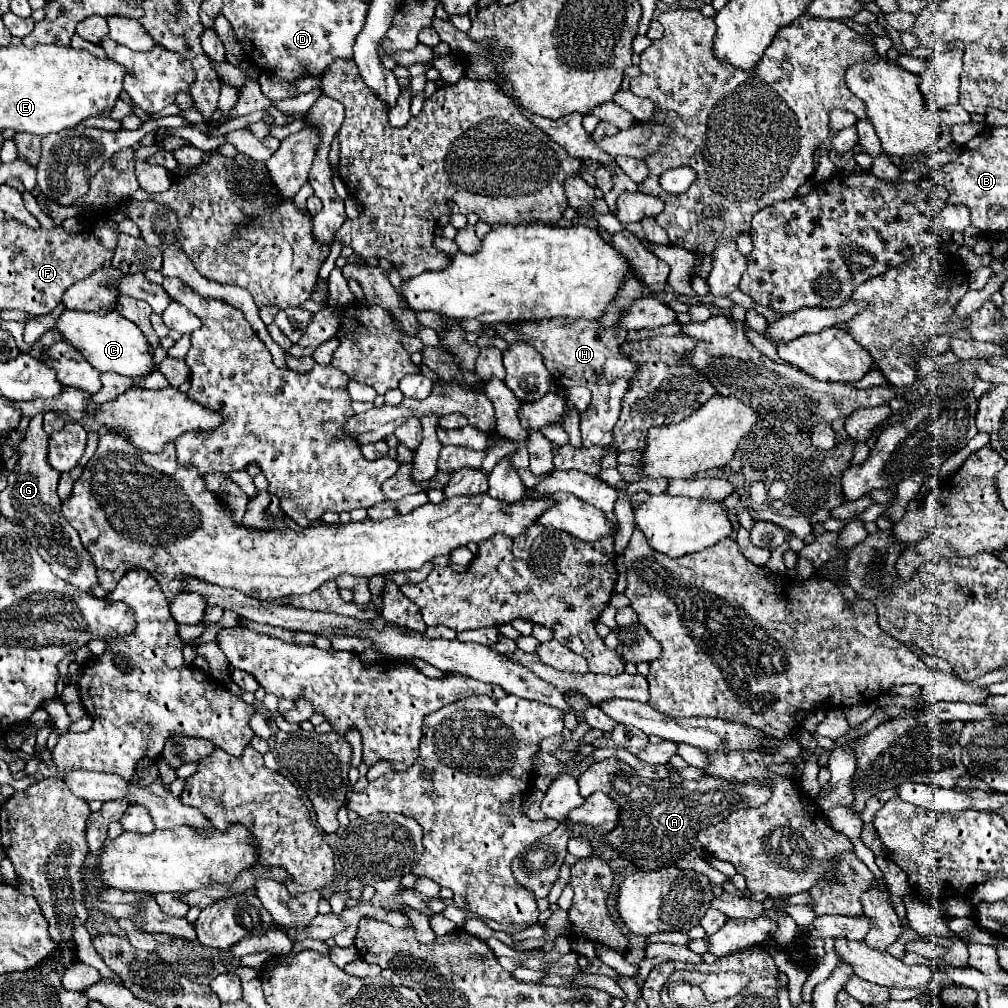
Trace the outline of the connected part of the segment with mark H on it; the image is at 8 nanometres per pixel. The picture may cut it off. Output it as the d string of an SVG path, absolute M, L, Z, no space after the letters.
M552 318L548 322L540 322L540 326L492 326L498 330L498 336L504 338L508 344L514 342L526 342L530 346L534 346L540 356L544 358L544 364L548 368L548 372L552 374L556 384L562 386L584 386L588 390L592 390L592 402L588 406L588 410L584 414L580 414L580 432L582 432L582 442L584 446L602 446L602 448L612 448L612 440L614 440L614 424L616 418L620 414L620 402L624 392L630 386L630 380L634 378L634 374L640 370L638 364L634 364L630 358L624 358L620 352L620 346L626 340L626 330L620 326L614 328L598 328L596 322L590 320L580 320L574 324L566 324L560 322L560 318Z

